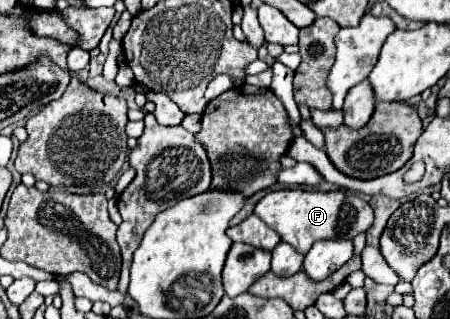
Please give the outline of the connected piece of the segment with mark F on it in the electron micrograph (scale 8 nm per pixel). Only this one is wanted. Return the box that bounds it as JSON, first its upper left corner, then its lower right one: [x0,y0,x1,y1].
[254,189,374,255]

